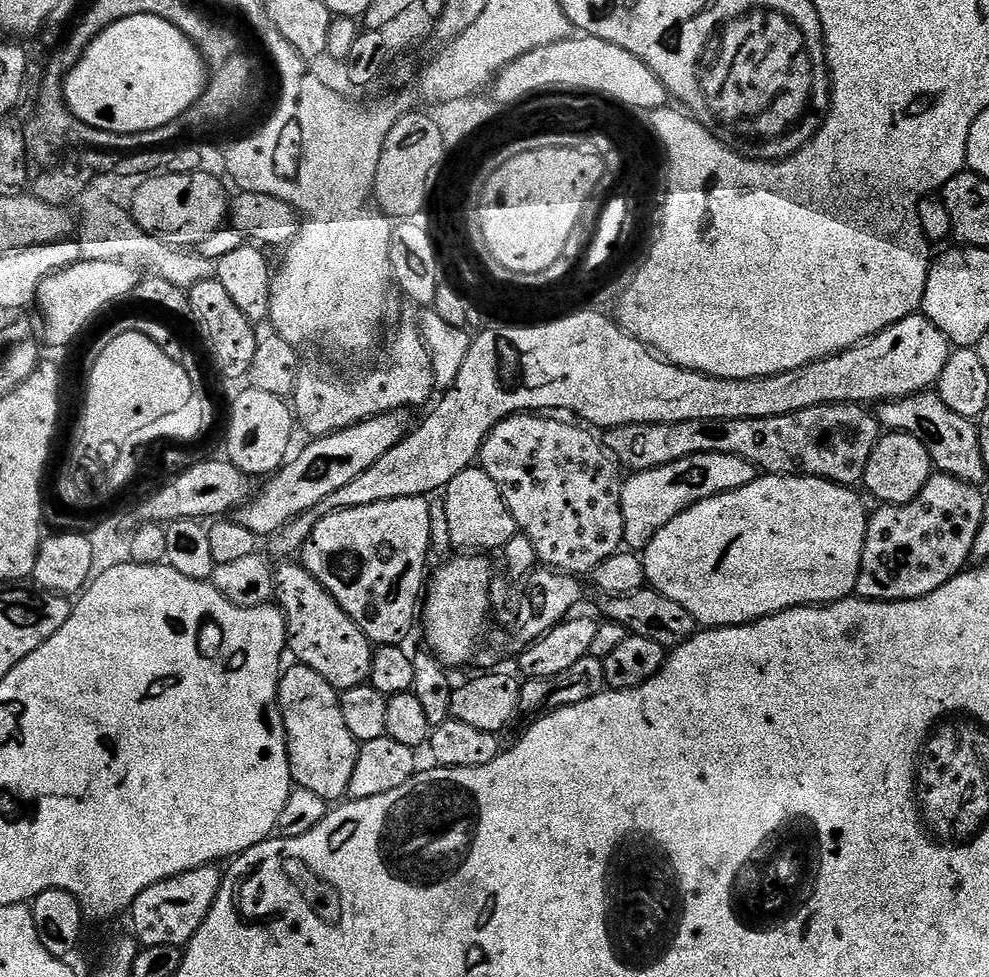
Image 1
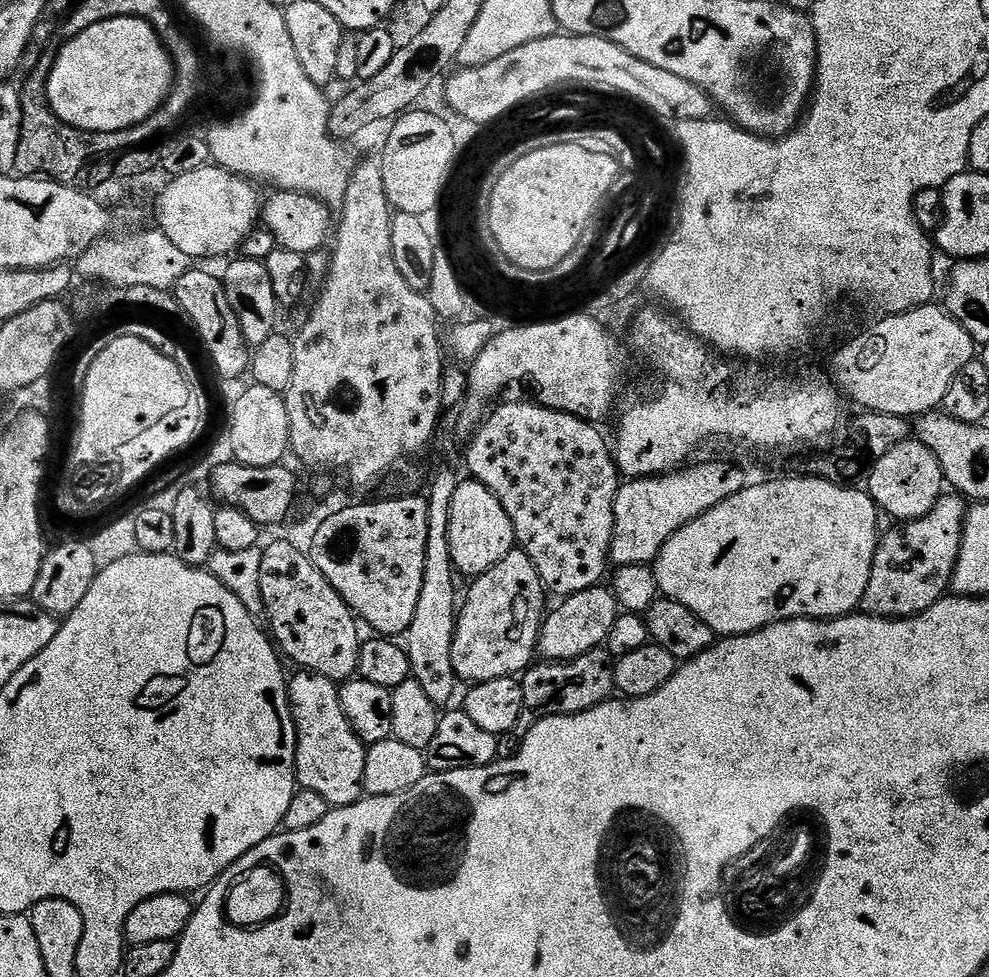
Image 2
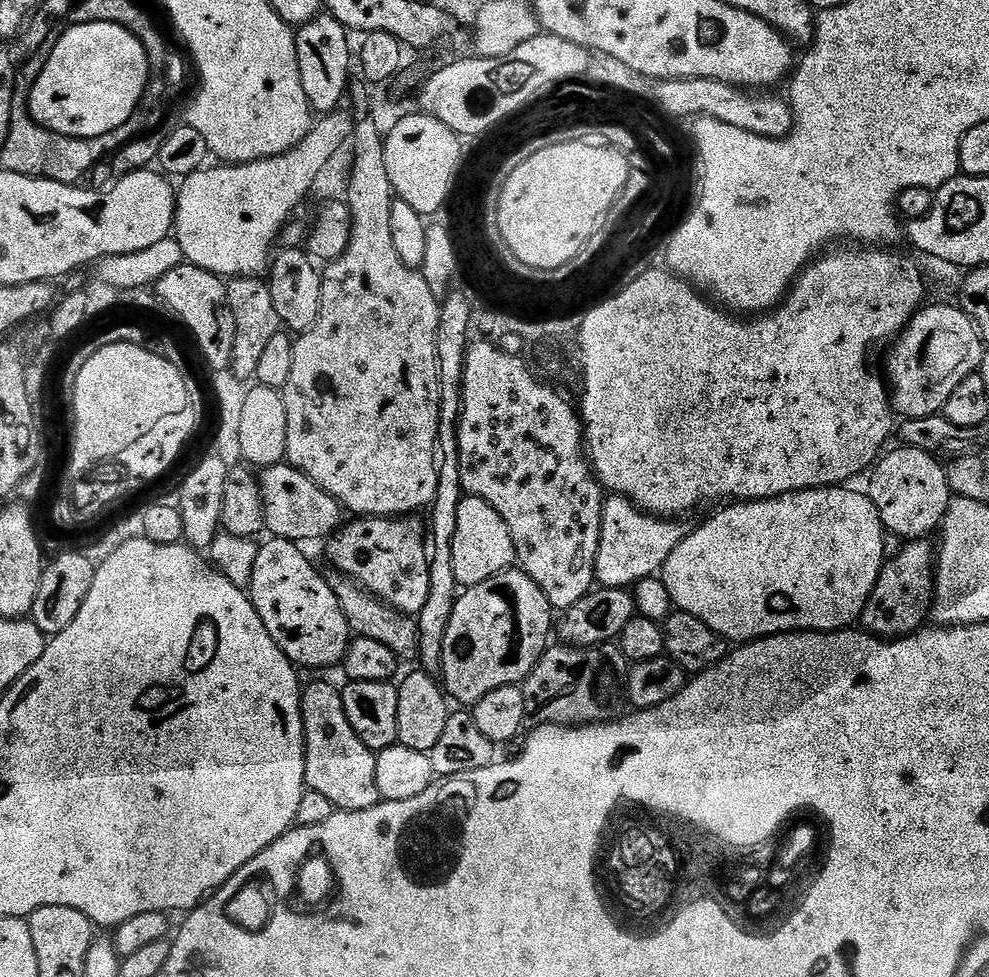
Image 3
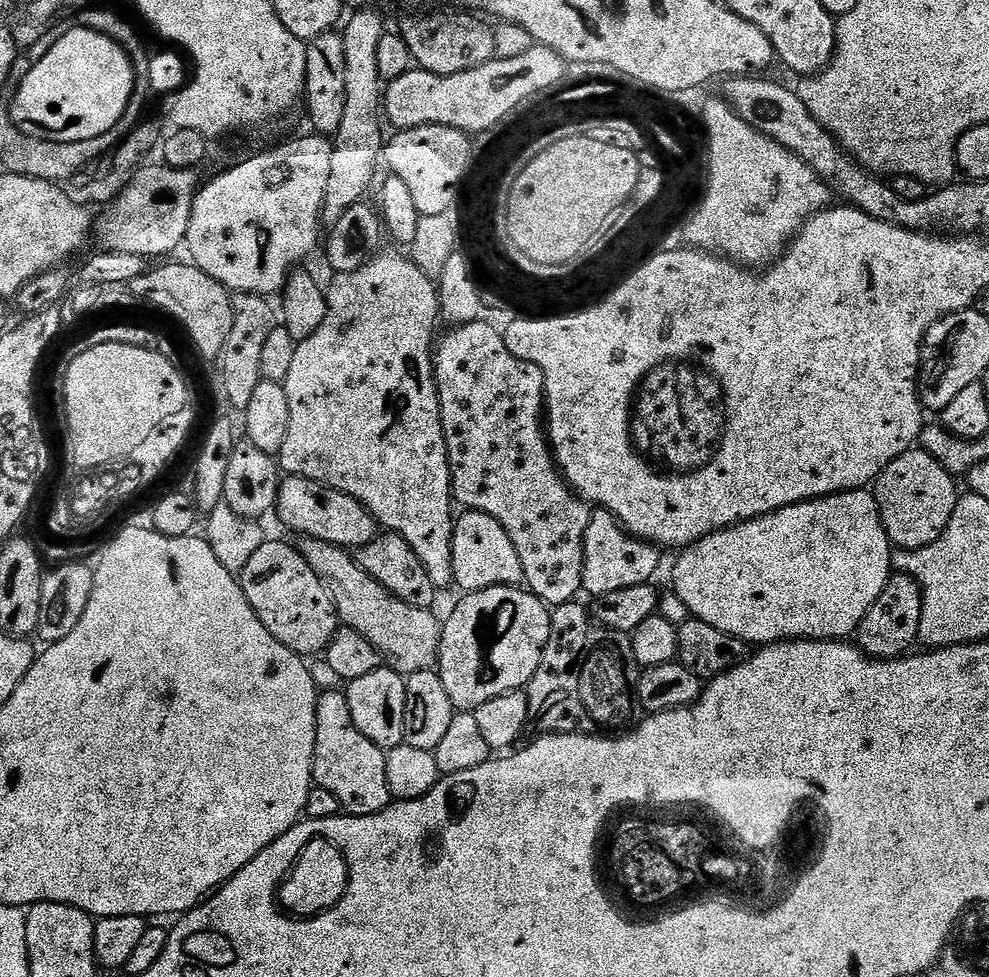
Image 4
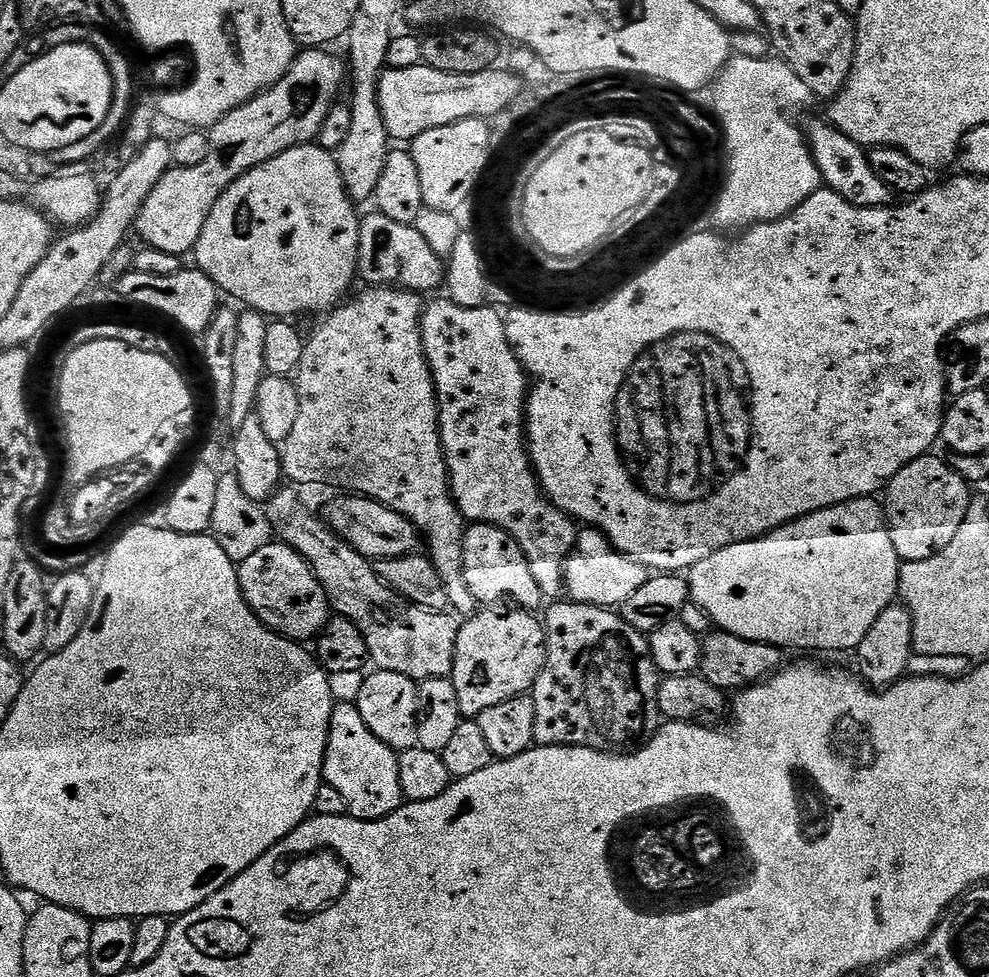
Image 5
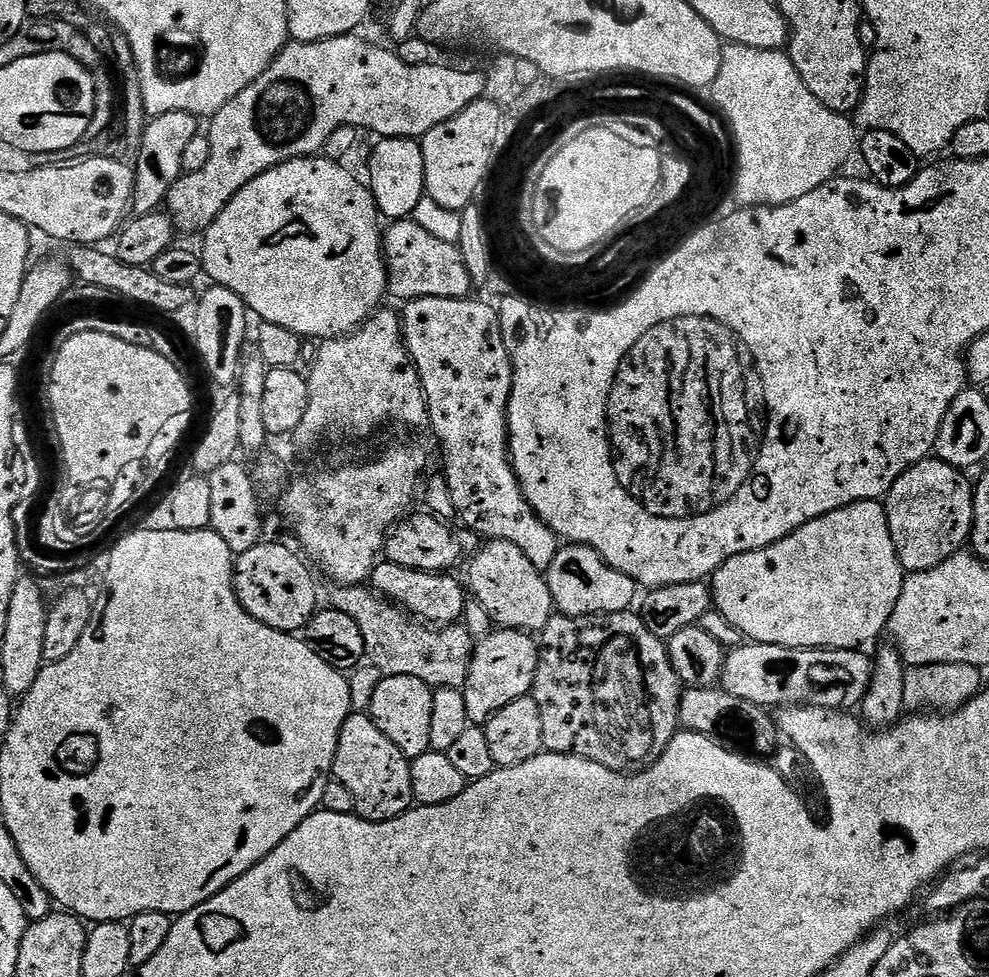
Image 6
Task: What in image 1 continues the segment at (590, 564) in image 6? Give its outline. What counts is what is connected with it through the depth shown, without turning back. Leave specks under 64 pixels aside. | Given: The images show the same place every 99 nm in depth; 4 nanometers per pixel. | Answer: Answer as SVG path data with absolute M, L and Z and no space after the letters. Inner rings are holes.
M694 454L654 470L631 473L622 486L622 522L624 544L632 550L642 550L666 522L678 518L690 506L742 486L750 486L758 469L746 458L734 454Z

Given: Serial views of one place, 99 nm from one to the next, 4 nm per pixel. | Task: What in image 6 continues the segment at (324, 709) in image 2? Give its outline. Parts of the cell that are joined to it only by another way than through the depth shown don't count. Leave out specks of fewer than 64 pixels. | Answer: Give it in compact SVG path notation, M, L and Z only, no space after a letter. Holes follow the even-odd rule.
M356 710L342 722L342 734L338 734L338 750L334 754L332 775L346 790L350 790L350 798L356 803L355 815L377 824L398 818L413 807L412 787L410 786L410 770L412 765L378 730L367 711Z

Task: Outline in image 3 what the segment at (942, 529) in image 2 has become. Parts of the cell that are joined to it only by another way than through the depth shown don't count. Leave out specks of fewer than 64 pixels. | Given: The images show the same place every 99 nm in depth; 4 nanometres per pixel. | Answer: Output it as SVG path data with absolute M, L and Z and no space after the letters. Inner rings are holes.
M928 538L907 541L896 553L889 555L878 582L862 610L859 623L863 631L881 638L911 636L925 627L932 611L932 595L936 589L937 549Z

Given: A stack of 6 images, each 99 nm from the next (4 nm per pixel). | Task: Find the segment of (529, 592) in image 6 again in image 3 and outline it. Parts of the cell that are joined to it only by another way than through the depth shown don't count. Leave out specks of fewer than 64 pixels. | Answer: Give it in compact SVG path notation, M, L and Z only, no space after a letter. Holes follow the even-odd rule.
M465 495L458 506L458 524L452 546L454 578L464 590L486 582L516 564L514 542L510 538L510 530L506 530L506 522L502 522L502 514L498 514L490 502L477 496Z

